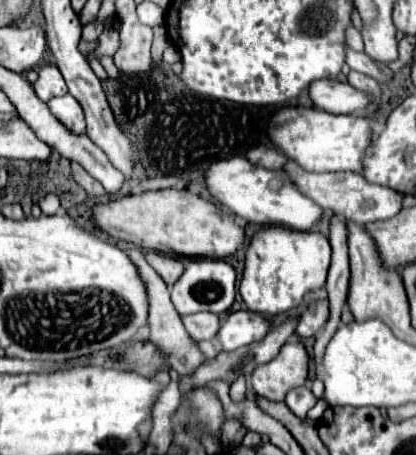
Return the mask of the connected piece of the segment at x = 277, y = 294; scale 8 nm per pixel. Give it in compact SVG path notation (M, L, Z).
M285 227L261 229L245 257L245 271L239 293L249 311L263 317L277 317L301 305L305 293L323 287L331 263L329 239L317 231L293 231Z

